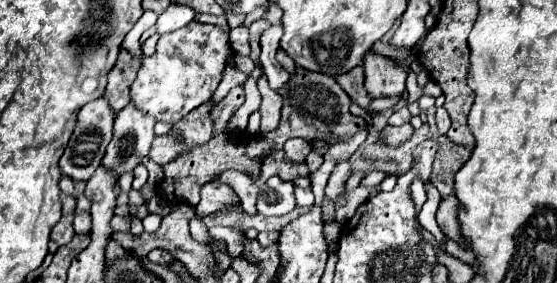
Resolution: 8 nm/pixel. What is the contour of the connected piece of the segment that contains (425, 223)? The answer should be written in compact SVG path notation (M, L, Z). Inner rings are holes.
M432 183L425 185L424 188L427 193L427 201L419 212L419 223L436 238L439 245L446 252L444 244L446 236L437 225L435 218L441 195Z

